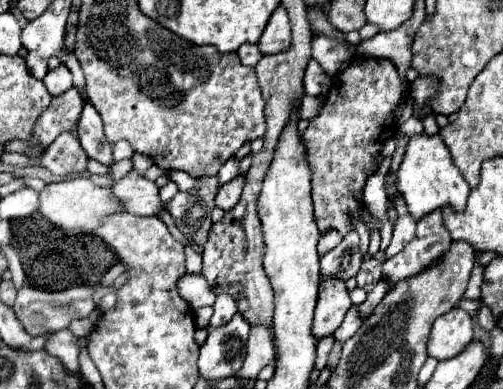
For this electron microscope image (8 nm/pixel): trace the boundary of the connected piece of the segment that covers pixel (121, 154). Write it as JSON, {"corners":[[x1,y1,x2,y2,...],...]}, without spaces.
{"corners":[[126,140,116,142,116,148,114,148,114,160,116,162,124,160,124,158,132,158,132,154,134,154,134,148]]}

